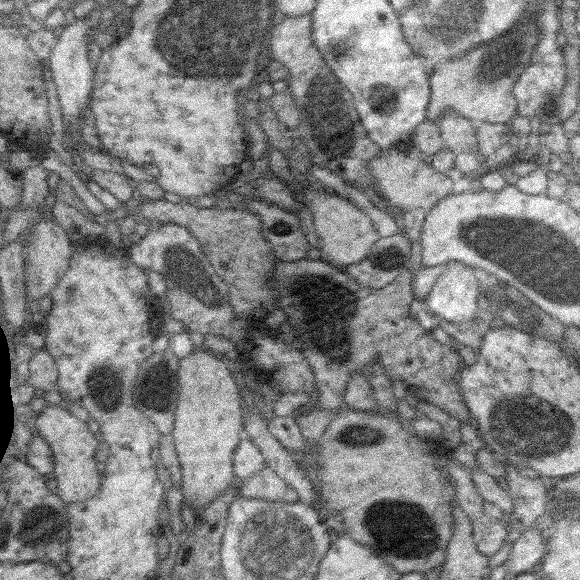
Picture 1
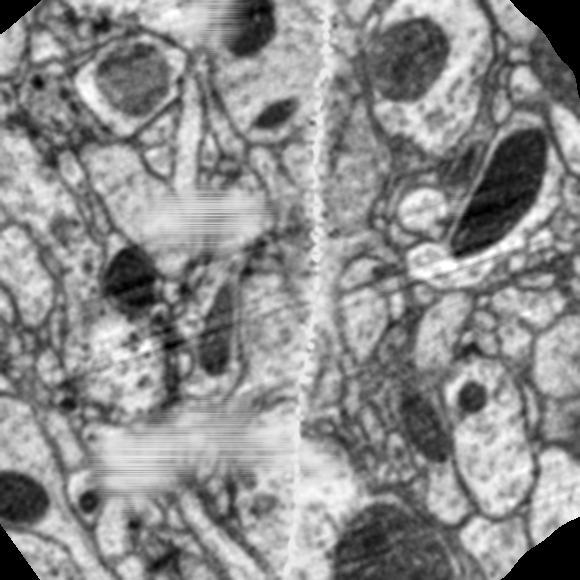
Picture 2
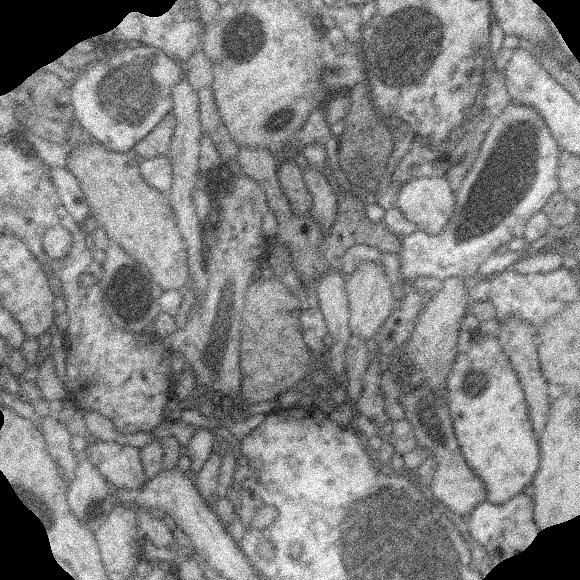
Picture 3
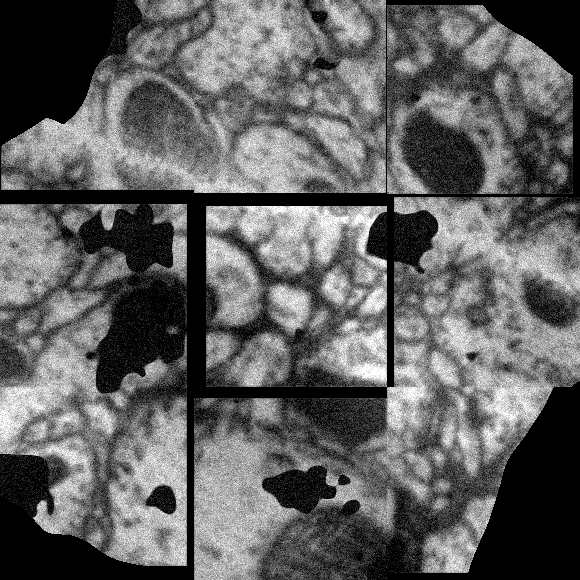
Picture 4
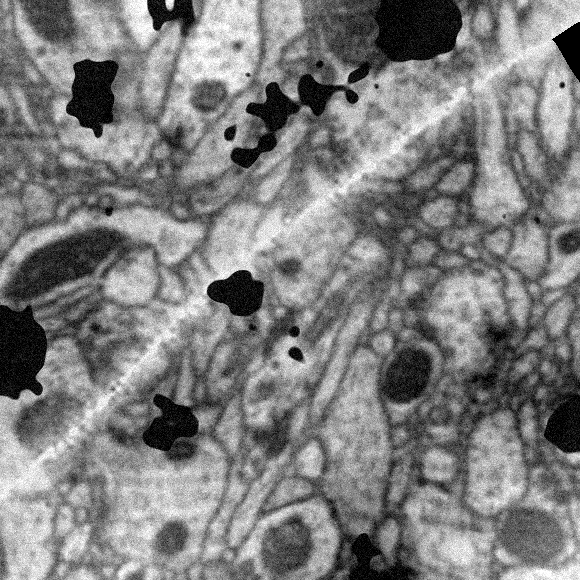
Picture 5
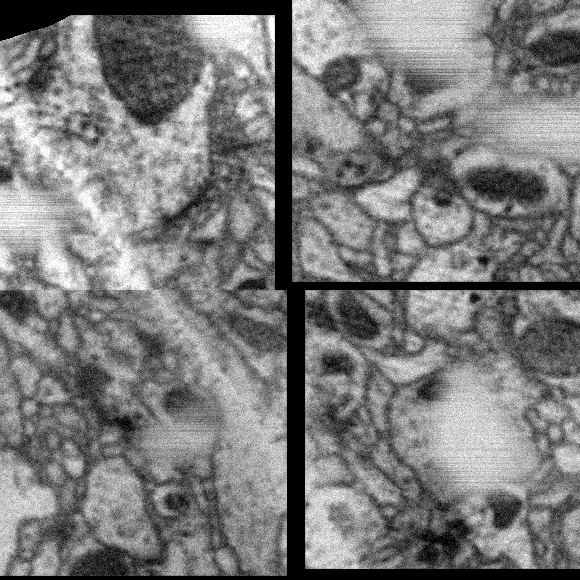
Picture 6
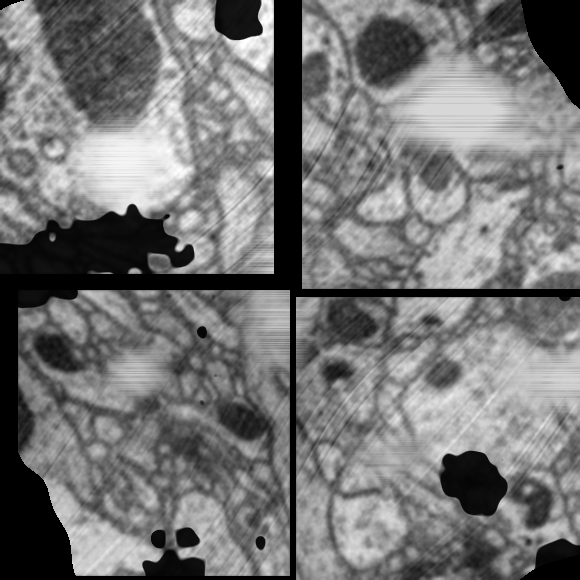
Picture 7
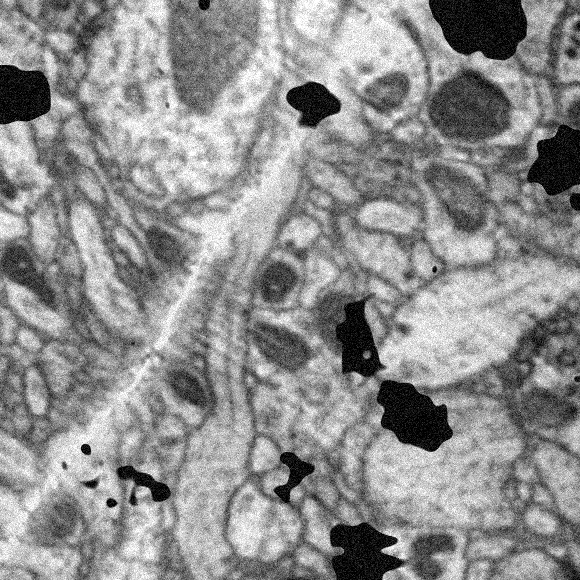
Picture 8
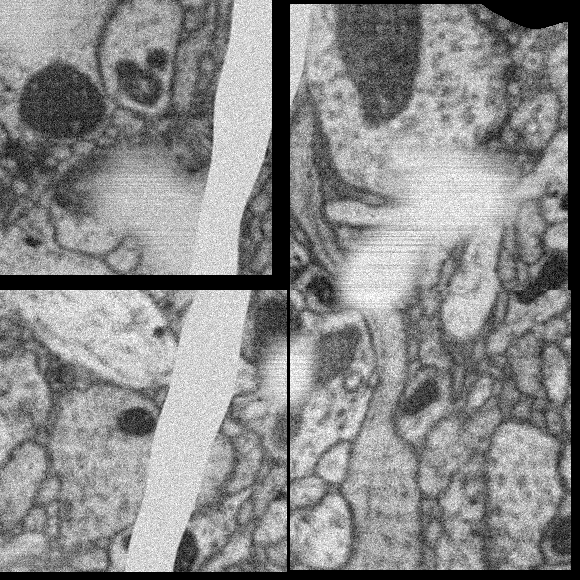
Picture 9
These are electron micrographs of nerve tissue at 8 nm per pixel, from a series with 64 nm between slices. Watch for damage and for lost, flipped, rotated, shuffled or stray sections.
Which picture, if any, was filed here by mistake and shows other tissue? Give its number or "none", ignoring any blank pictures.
4

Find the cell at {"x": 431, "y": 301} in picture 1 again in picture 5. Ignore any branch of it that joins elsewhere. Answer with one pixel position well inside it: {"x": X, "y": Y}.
{"x": 131, "y": 280}

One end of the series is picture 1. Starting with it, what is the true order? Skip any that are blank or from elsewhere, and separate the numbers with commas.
1, 2, 3, 5, 6, 7, 8, 9

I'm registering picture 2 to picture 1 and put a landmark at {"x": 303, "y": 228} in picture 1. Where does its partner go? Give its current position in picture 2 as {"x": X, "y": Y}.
{"x": 328, "y": 348}

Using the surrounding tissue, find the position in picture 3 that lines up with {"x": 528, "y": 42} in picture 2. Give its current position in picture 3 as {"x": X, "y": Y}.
{"x": 525, "y": 27}

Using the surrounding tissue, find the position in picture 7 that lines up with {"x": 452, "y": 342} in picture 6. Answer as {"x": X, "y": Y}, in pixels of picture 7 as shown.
{"x": 449, "y": 327}

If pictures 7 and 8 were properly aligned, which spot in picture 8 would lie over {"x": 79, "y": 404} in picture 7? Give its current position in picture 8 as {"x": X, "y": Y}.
{"x": 13, "y": 311}

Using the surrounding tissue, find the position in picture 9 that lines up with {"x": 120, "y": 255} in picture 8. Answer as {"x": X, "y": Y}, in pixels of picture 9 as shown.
{"x": 455, "y": 254}

